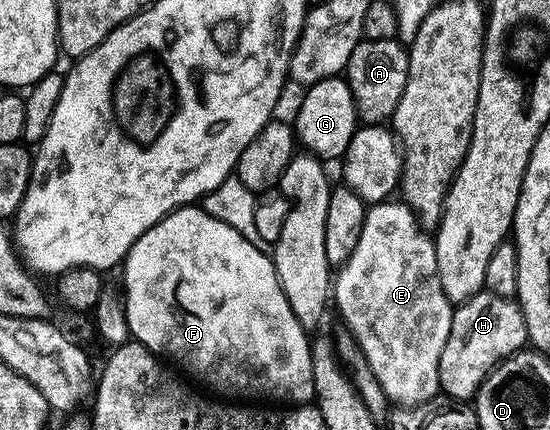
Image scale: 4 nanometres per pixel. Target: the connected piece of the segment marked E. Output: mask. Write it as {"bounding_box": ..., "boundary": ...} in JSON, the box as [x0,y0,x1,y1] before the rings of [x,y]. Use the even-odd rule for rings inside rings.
{"bounding_box":[332,203,454,406],"boundary":[[[390,203],[373,205],[367,211],[360,242],[356,242],[352,258],[333,281],[332,298],[338,302],[346,319],[345,327],[353,332],[364,350],[387,401],[398,406],[415,406],[426,404],[434,395],[439,395],[438,363],[444,342],[448,342],[454,308],[440,286],[433,239],[423,231],[405,203]]]}

